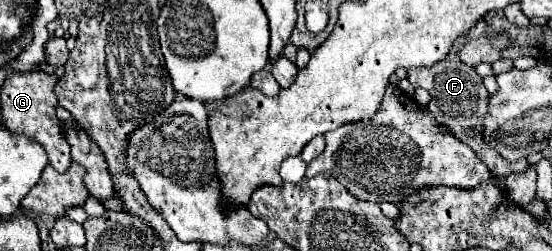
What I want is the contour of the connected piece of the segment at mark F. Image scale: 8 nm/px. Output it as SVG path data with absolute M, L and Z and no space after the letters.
M479 20L475 24L473 30L469 30L465 36L459 38L459 42L453 44L449 56L443 60L443 62L437 62L435 66L429 66L429 68L409 68L407 70L407 78L413 86L421 86L425 88L429 94L431 94L431 100L427 104L427 110L433 114L433 118L447 126L447 130L459 138L461 142L465 142L467 146L471 146L477 156L487 164L487 168L501 176L501 178L507 178L509 174L513 172L523 172L529 168L529 162L527 158L521 158L517 162L509 162L505 160L501 154L497 154L487 142L485 142L485 132L483 132L483 118L487 116L487 110L489 110L489 94L483 86L483 78L475 72L473 66L467 66L463 62L459 62L459 50L473 38L479 38L479 36L485 36L489 32L489 24L485 20Z

